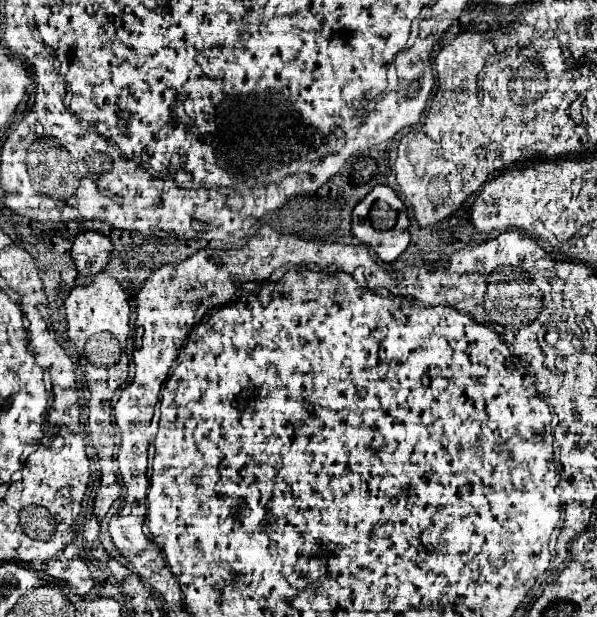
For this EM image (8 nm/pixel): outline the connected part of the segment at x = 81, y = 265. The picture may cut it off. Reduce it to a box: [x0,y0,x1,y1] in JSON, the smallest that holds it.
[71,231,111,275]

